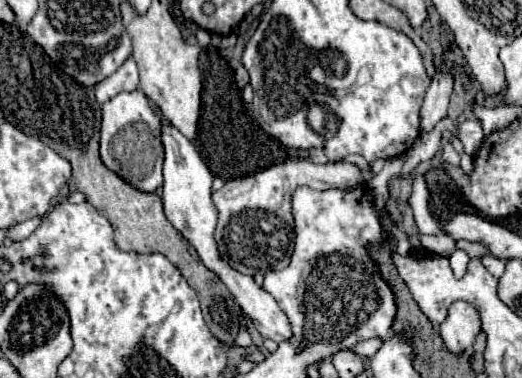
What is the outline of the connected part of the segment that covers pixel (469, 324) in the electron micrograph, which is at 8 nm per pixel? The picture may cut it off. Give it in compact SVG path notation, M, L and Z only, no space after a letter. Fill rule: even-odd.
M455 301L449 307L447 319L441 323L441 339L451 353L463 353L473 347L477 333L481 331L479 311L467 301Z

